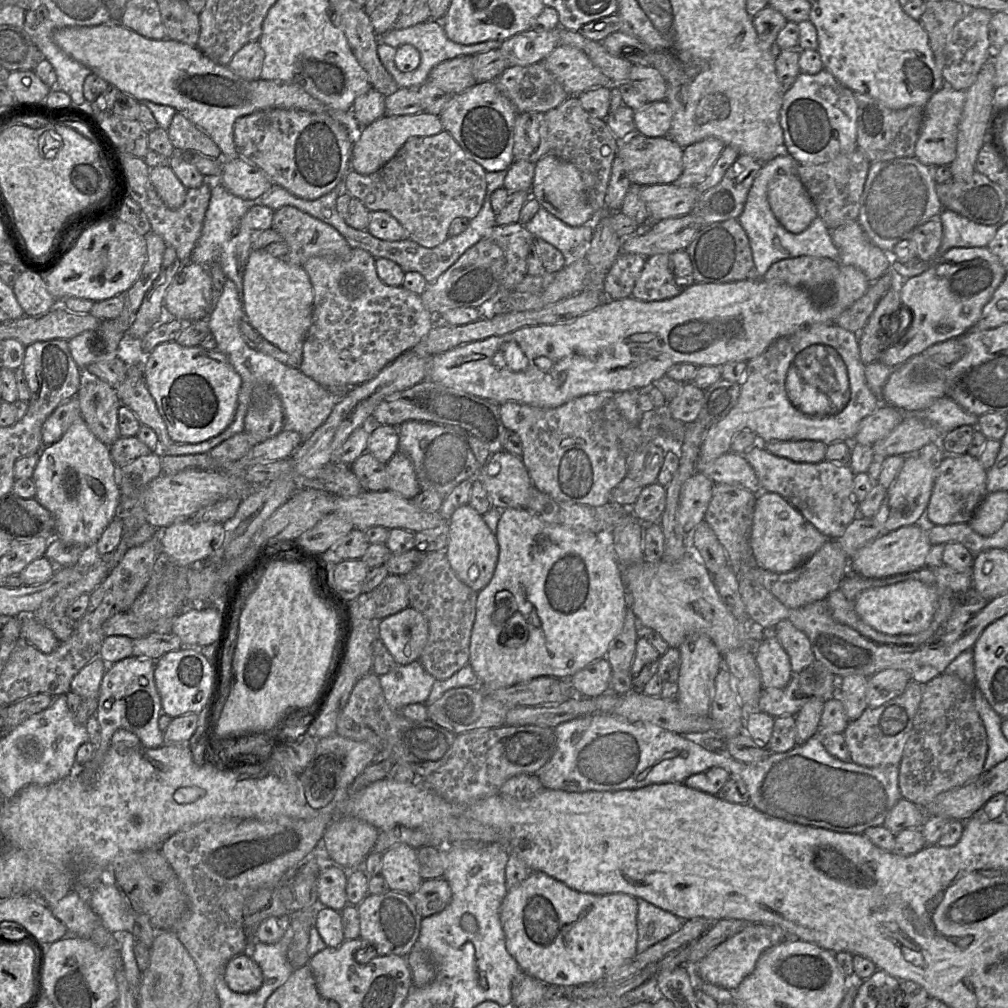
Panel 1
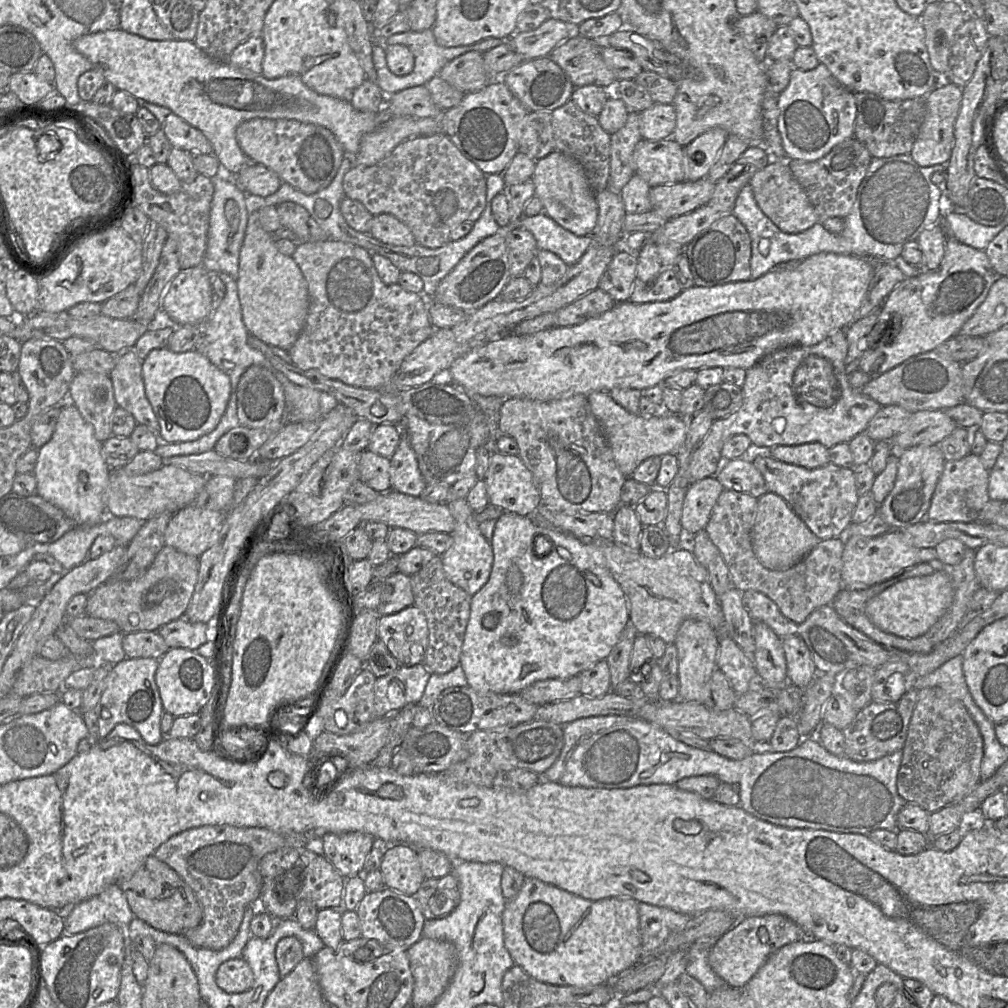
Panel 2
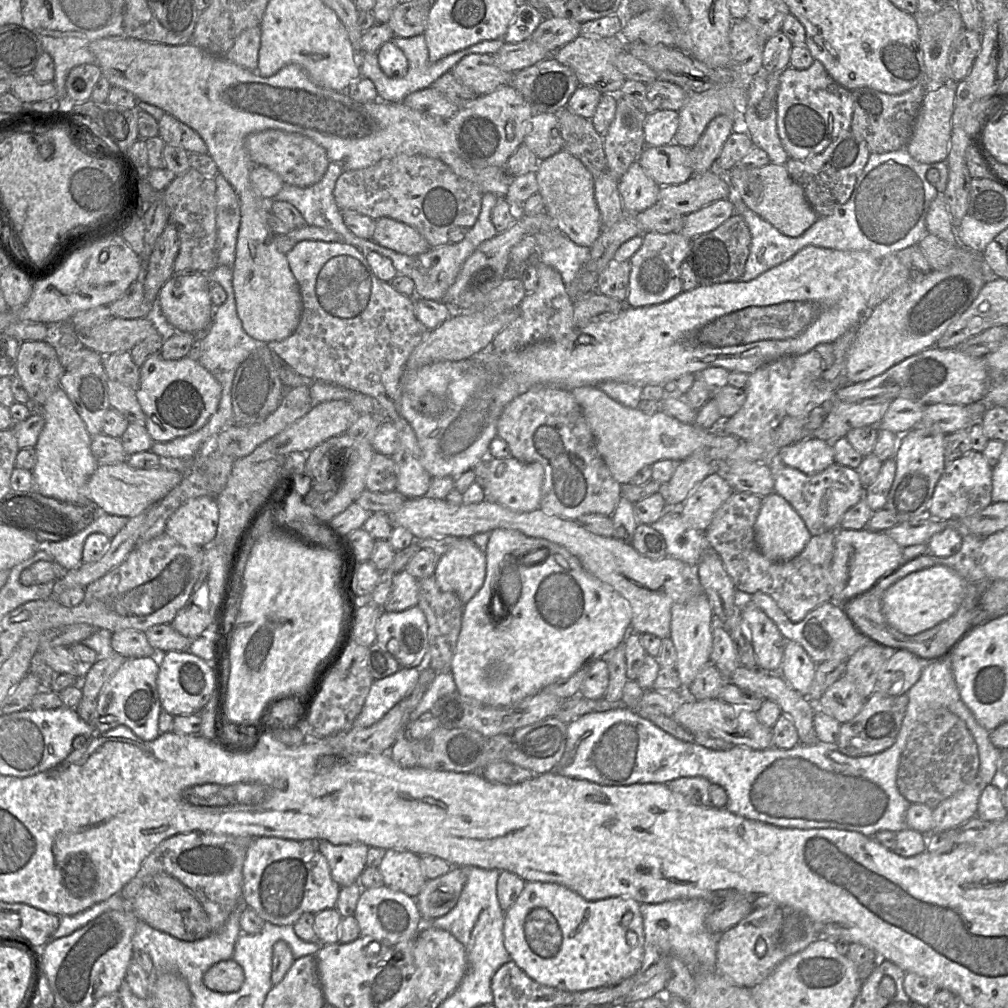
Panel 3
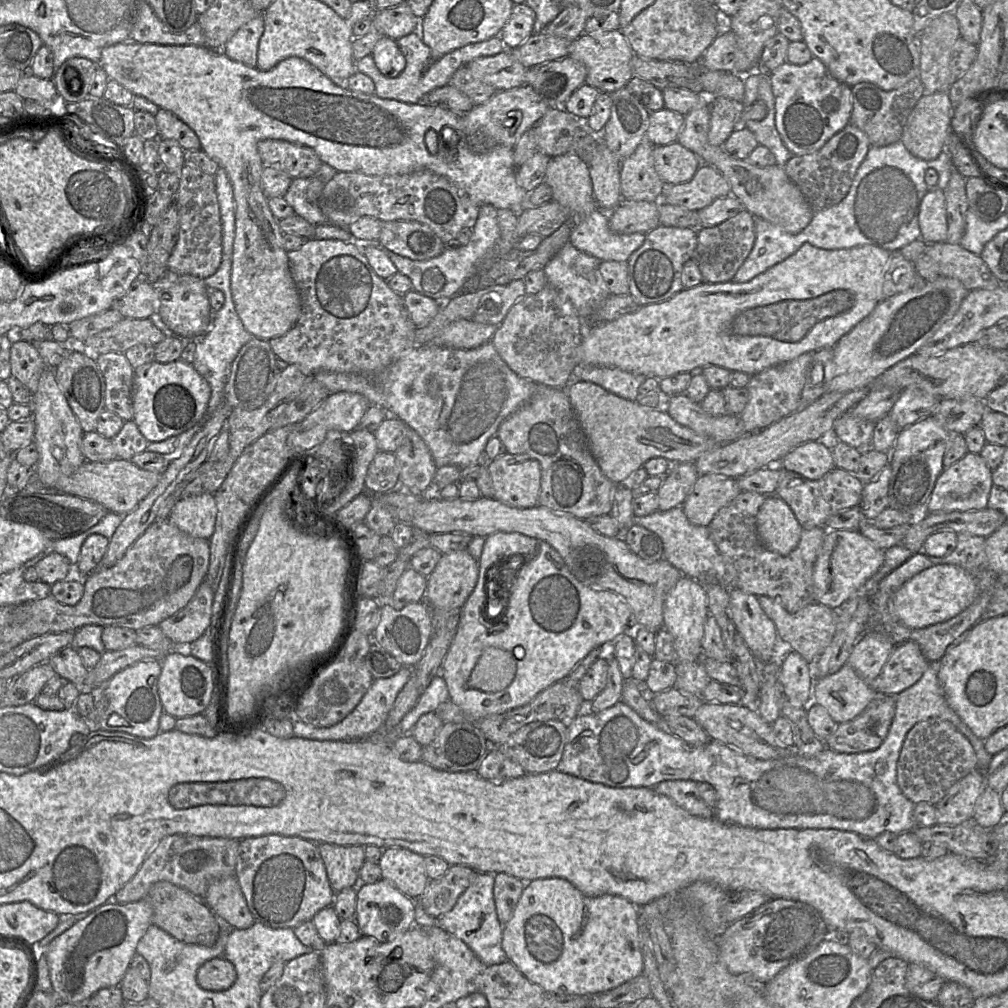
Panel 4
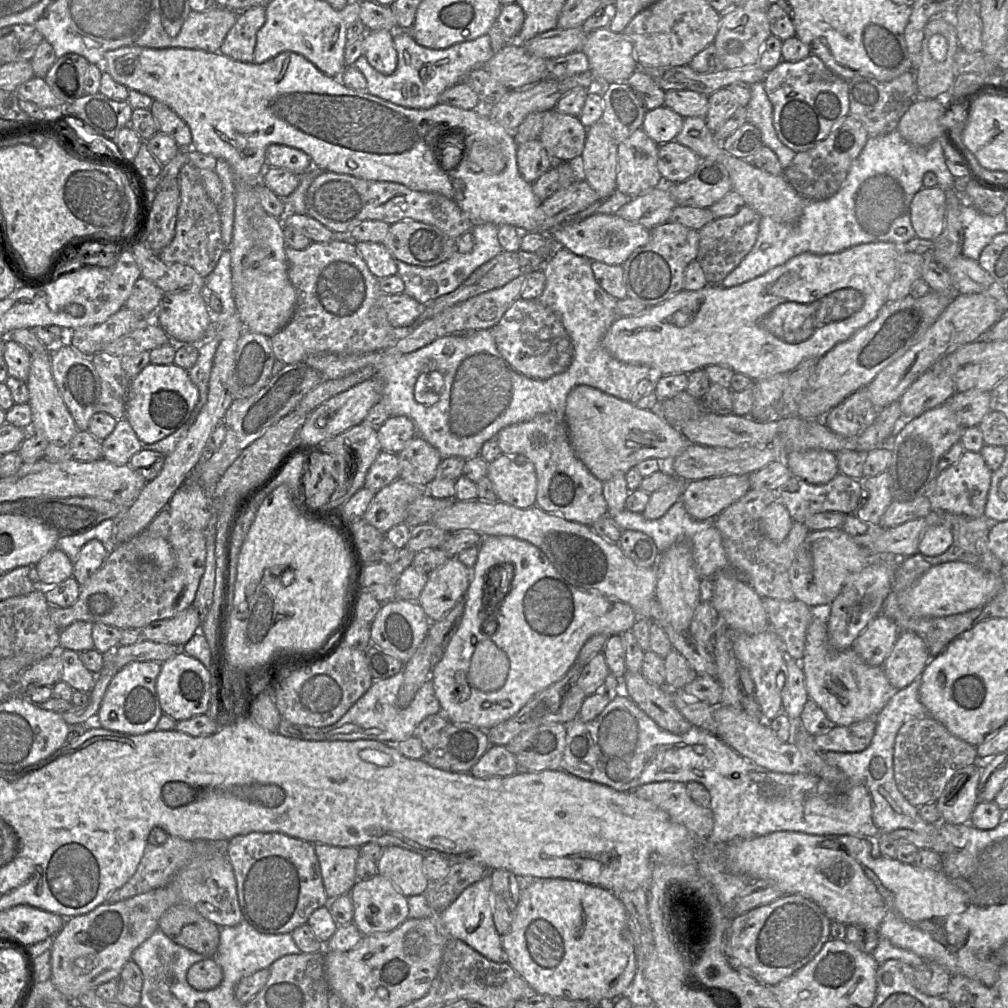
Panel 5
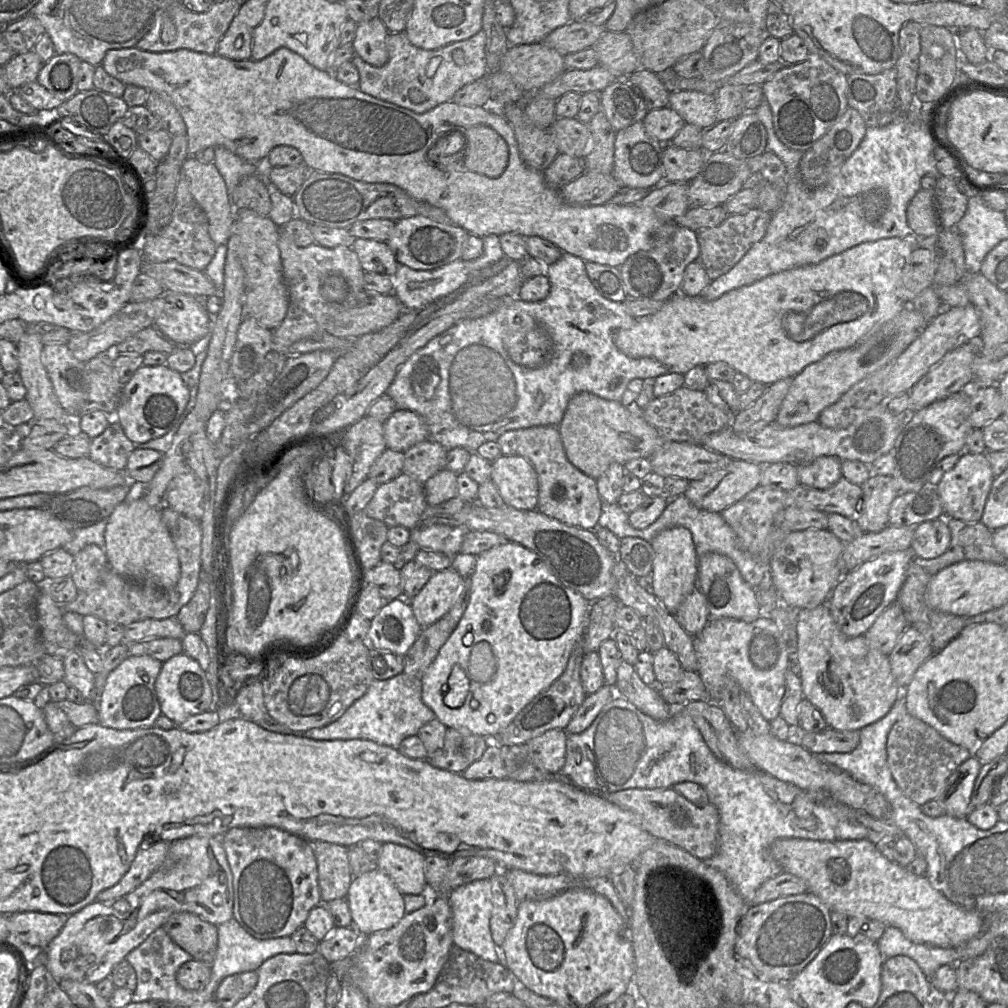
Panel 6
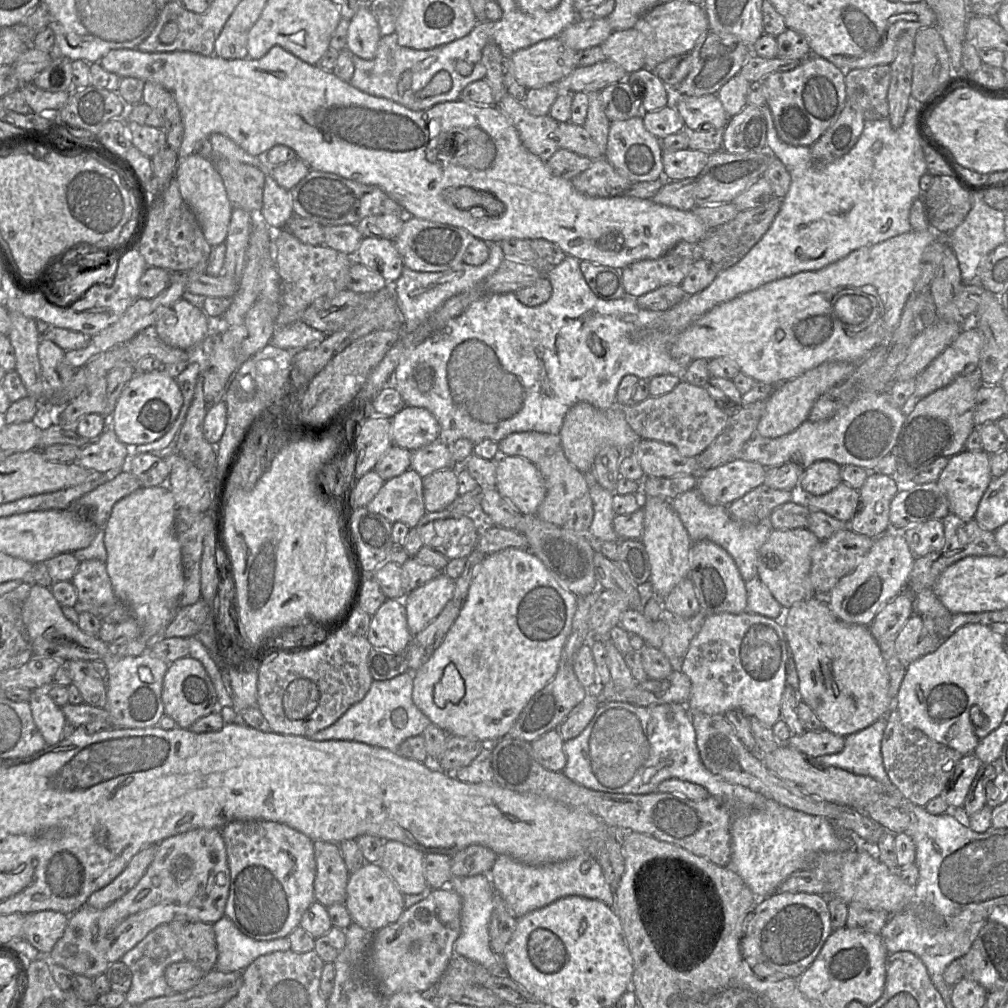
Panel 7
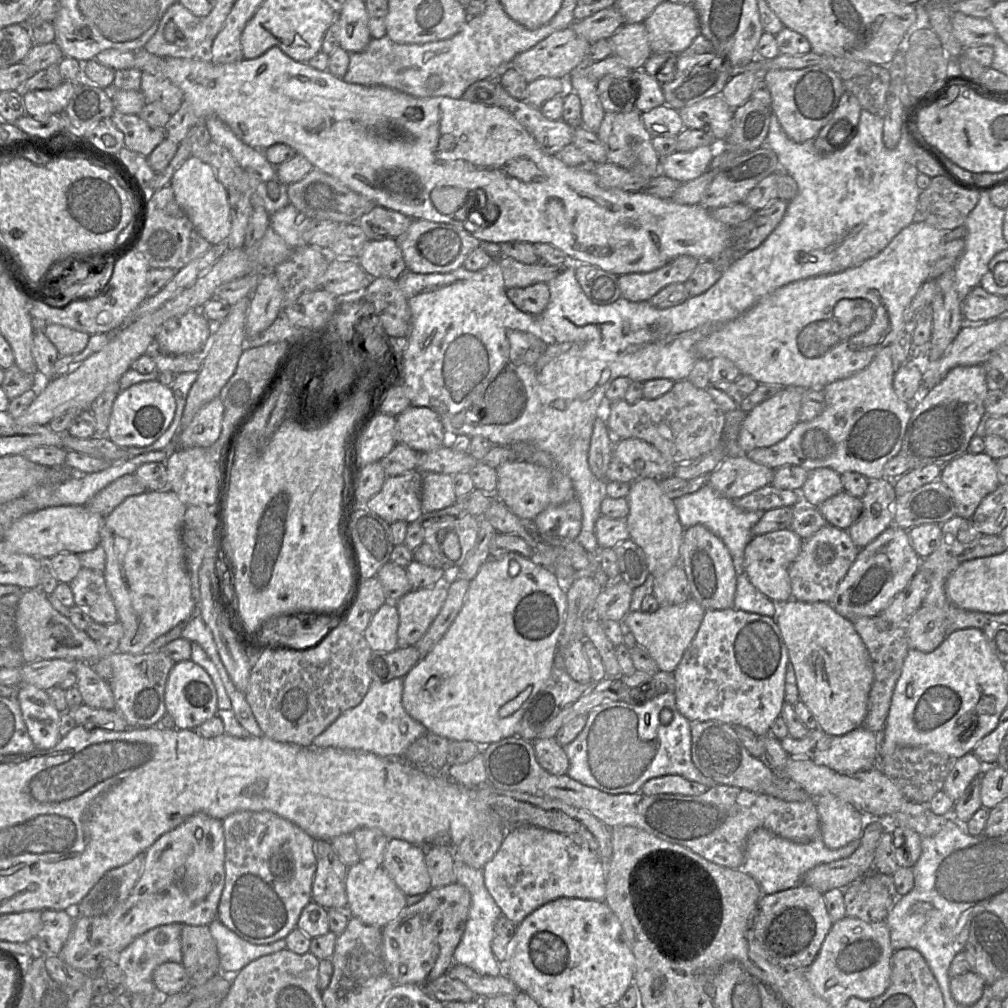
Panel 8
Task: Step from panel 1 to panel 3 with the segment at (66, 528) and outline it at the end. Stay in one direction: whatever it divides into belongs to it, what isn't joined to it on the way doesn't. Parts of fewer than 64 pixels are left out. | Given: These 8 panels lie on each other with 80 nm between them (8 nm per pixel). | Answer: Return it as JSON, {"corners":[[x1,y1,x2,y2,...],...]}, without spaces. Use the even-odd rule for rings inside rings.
{"corners":[[61,387,48,397,41,411,45,424,34,447,36,464,32,470,33,490,60,501,90,504,86,484,99,466,91,452,91,435]]}

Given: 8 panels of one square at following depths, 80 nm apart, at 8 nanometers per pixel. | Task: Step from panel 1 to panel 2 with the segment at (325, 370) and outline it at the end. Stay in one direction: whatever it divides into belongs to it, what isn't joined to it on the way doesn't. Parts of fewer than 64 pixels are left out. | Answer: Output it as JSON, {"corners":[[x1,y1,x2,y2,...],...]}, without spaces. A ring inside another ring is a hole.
{"corners":[[328,238,322,241,297,244,292,258,300,268,307,282,309,297,309,307,304,327,293,346,287,350,293,364,301,370,316,370,325,377,339,380,347,385,380,390,392,380,405,357,433,333,435,328,432,326,429,317,427,298,423,294,406,291,398,283,385,284,382,282,373,264,372,254,364,248]]}

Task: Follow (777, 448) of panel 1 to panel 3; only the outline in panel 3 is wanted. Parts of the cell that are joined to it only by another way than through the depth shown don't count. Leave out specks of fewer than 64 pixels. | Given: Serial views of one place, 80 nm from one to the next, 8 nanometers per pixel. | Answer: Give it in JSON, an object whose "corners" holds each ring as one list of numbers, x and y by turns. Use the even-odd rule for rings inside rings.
{"corners":[[808,438,782,448,777,461,807,475,817,474,835,463,832,443]]}

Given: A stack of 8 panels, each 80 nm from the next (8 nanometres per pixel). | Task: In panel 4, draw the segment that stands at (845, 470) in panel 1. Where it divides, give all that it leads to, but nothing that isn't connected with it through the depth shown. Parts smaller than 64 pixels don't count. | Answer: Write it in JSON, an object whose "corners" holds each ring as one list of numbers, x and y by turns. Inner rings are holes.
{"corners":[[835,467,823,478,810,480,791,471,783,471,775,495,789,505,803,529,825,527,827,520,841,510,859,506,864,483,848,471]]}

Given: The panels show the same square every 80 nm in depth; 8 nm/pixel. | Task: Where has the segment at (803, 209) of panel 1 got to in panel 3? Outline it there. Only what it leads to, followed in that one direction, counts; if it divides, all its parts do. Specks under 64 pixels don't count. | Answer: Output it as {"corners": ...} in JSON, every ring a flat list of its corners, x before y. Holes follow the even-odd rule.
{"corners":[[771,162,758,168,736,165,723,175,731,186,731,196,742,200,748,208,784,235,798,237,819,218,819,215,808,202,803,188,789,175,786,165]]}

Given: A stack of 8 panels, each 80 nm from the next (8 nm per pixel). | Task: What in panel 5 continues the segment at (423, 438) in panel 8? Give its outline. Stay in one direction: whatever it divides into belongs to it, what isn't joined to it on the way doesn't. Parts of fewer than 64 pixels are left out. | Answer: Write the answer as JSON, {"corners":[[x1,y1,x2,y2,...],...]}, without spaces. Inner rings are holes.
{"corners":[[391,415,377,434,382,450,398,455,417,436,417,430,408,417]]}

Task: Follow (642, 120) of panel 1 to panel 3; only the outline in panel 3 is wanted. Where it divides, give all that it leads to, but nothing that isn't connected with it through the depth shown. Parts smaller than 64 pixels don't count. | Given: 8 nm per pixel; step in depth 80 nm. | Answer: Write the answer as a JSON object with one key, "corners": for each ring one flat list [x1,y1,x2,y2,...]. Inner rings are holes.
{"corners":[[659,109,647,114,644,137,647,146,663,146,674,142,679,126,679,112]]}

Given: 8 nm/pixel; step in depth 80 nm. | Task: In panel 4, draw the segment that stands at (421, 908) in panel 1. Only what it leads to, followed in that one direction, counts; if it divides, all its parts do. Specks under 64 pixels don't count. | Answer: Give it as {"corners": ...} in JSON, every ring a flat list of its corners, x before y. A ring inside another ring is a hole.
{"corners":[[450,865,443,876,429,880,424,893,417,900,428,915,438,918,453,909,477,873,465,865]]}

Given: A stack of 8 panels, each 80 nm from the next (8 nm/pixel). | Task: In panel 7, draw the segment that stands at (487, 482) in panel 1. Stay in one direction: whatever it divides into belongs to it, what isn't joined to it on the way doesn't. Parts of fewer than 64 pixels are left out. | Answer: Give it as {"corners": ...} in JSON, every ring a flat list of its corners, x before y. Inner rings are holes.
{"corners":[[519,456,496,460,496,489,522,515,536,514,546,495,546,483,538,468]]}

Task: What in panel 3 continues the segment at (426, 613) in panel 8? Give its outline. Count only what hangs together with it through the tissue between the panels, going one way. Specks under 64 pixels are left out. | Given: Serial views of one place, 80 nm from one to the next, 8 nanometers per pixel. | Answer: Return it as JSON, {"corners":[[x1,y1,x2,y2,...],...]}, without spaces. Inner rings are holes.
{"corners":[[459,538,448,552,440,556,433,576,442,591,454,593,465,605,484,583,486,554,475,545,471,538]]}

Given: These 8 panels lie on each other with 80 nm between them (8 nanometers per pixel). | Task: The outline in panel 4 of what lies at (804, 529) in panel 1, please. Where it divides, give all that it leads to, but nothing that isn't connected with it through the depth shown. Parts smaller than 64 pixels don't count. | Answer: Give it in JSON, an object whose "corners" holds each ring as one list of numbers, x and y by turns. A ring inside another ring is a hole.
{"corners":[[777,495,766,497,758,511,756,525,762,544,781,555,796,548,803,531,789,505]]}

